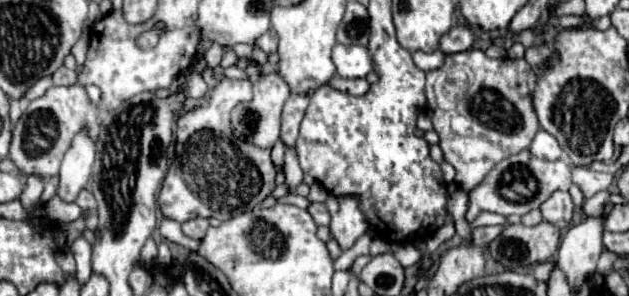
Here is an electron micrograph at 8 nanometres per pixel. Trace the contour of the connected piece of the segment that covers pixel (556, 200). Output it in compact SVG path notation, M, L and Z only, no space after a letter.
M555 191L555 195L551 195L543 207L541 207L543 219L553 223L559 229L569 227L571 217L573 217L573 199L567 191Z

